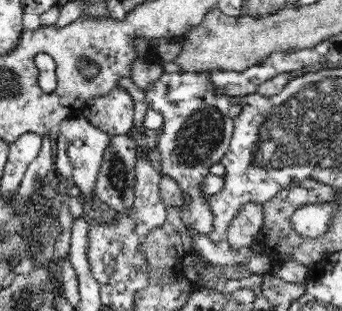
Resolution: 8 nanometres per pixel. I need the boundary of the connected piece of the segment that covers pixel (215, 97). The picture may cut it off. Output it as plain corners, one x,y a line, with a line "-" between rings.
163,72
145,96
149,108
163,117
162,134
154,147
156,165
160,174
174,179
183,193
180,220
186,228
207,236
212,230
213,214
206,194
202,193
201,182
210,166
221,162
228,152
234,130
230,107
235,101
213,86
211,72

